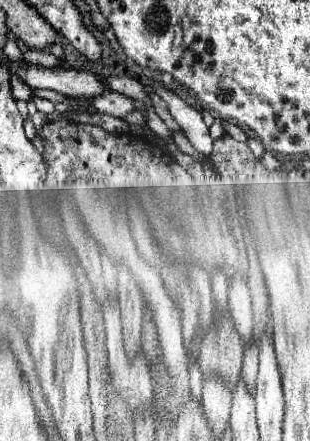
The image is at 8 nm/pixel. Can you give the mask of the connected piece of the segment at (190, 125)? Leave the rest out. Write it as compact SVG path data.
M155 87L155 93L169 105L169 111L173 119L179 123L179 127L188 138L196 151L206 156L211 154L213 139L209 132L209 127L203 121L201 111L185 103L179 95L165 87Z

